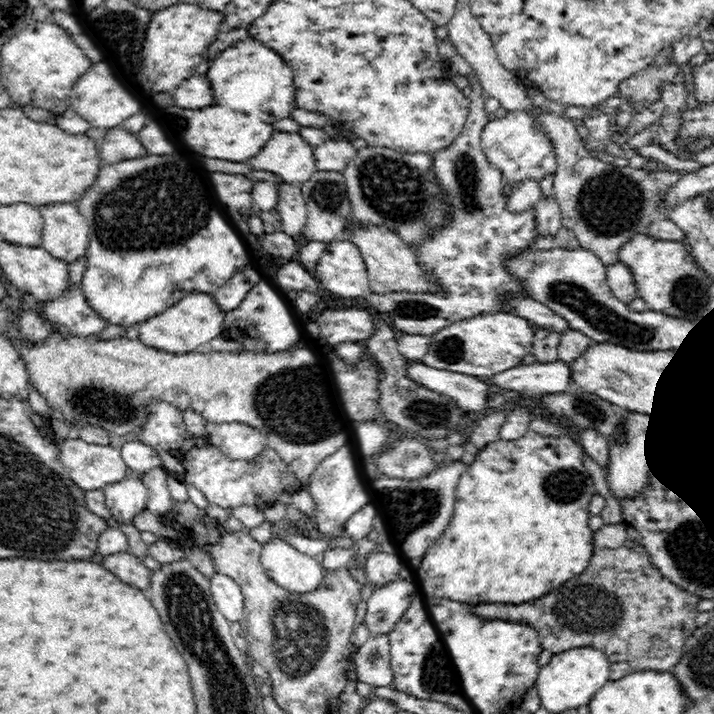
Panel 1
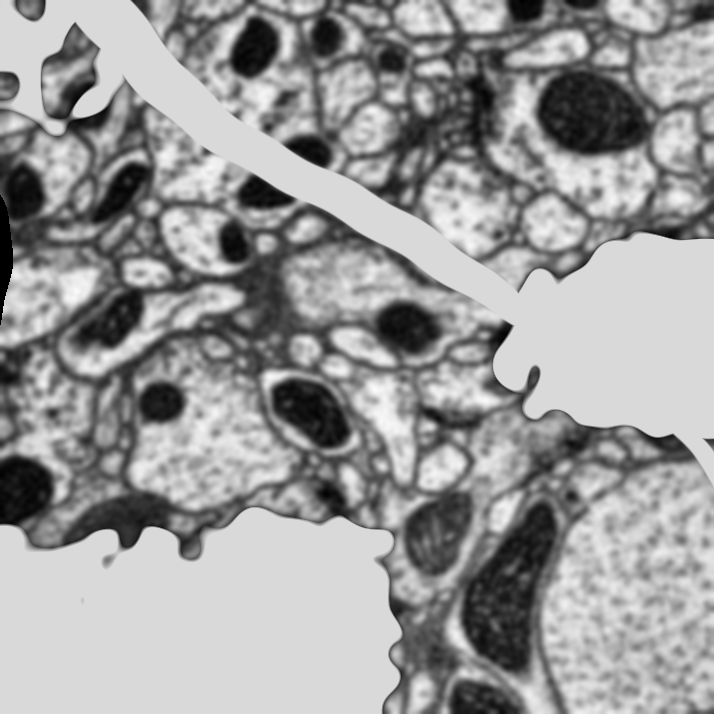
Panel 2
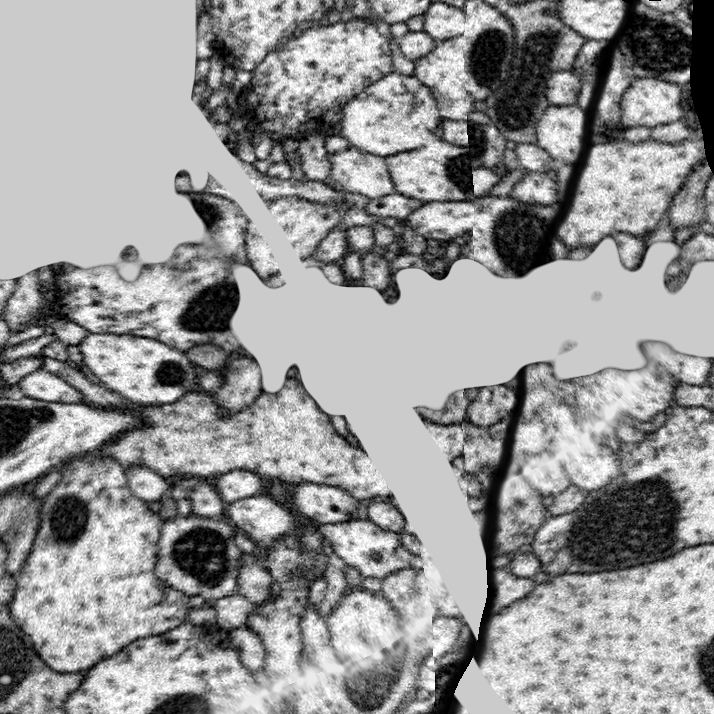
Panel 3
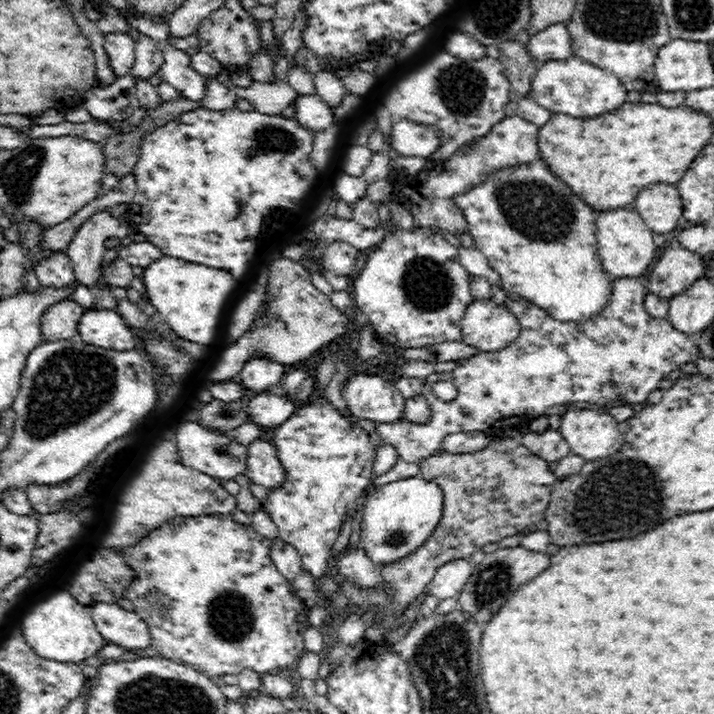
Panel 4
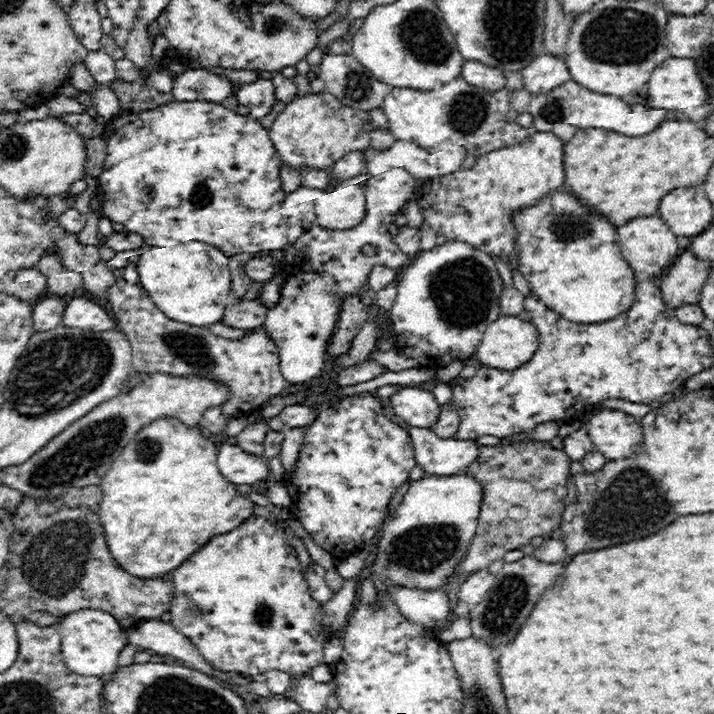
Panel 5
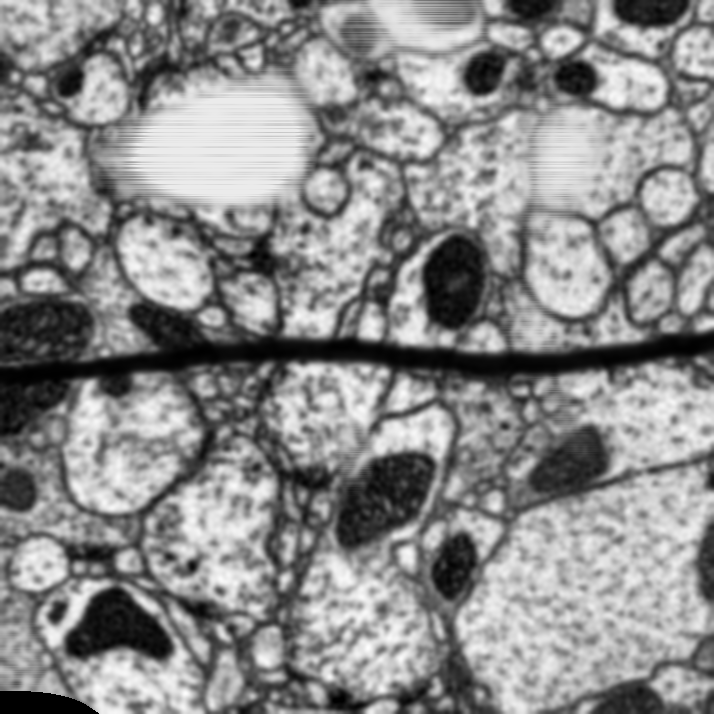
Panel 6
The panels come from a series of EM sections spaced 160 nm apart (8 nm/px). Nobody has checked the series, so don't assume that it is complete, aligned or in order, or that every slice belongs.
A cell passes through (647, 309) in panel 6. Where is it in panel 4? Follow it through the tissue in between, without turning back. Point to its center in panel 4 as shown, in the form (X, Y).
(677, 268)

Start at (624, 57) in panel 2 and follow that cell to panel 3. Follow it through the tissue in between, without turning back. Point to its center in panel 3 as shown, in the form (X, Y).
(538, 188)

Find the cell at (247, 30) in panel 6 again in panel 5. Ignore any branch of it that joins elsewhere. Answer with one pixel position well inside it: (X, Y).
(197, 85)

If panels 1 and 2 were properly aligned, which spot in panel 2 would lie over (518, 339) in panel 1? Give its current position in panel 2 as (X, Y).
(179, 233)

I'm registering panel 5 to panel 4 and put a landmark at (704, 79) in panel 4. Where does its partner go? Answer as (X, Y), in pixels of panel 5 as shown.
(703, 94)

